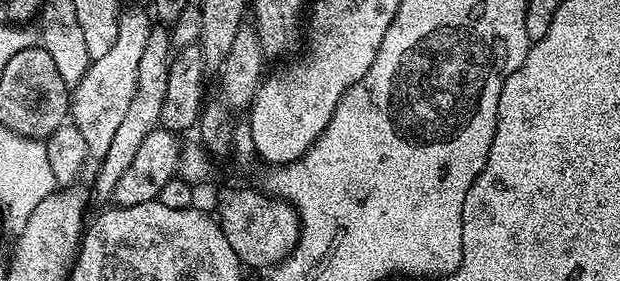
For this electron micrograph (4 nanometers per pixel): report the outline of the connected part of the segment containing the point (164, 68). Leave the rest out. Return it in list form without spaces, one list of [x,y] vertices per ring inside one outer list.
[[[154,27],[150,31],[150,39],[146,43],[146,51],[142,51],[142,60],[138,63],[138,87],[134,89],[134,99],[130,99],[130,107],[126,110],[126,119],[117,127],[114,140],[110,142],[110,151],[99,158],[100,170],[96,173],[96,182],[90,185],[91,192],[100,201],[112,201],[114,187],[118,187],[118,179],[130,167],[138,147],[142,147],[146,135],[150,135],[160,125],[162,103],[166,103],[166,79],[170,75],[170,62],[174,56],[172,39],[169,30]]]

